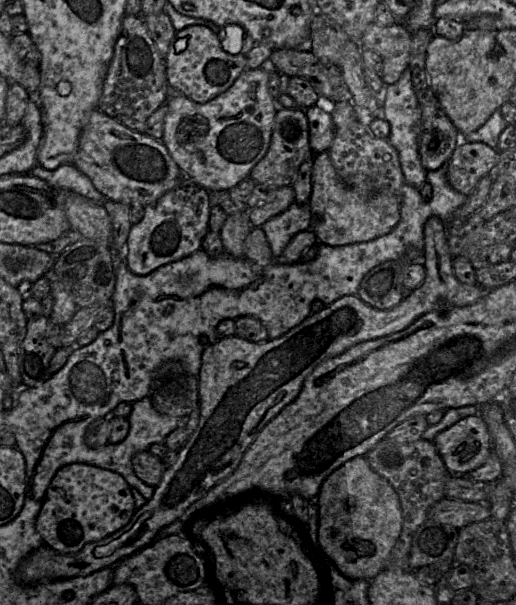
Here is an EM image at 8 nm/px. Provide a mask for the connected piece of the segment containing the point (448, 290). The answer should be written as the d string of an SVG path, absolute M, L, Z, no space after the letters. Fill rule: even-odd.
M431 216L427 219L424 224L424 236L425 236L425 251L423 257L423 265L426 270L426 277L423 283L406 298L403 298L402 301L396 305L395 307L388 309L388 310L379 310L371 307L370 305L364 303L357 295L345 295L340 297L339 299L332 302L330 305L326 305L320 312L310 314L305 320L303 320L300 324L295 326L294 328L290 329L288 332L283 334L282 336L264 341L264 342L250 342L245 339L239 338L237 336L232 336L229 338L217 340L212 345L209 345L204 349L202 352L201 357L201 368L198 375L198 385L199 385L199 410L200 410L200 418L197 428L193 432L193 434L189 437L186 444L183 446L182 449L179 451L179 456L176 459L175 463L172 464L170 467L165 467L165 471L163 473L162 479L160 483L154 489L154 495L150 500L136 509L132 519L126 524L124 527L119 529L118 531L114 532L102 538L100 540L88 543L85 545L80 551L76 553L60 553L48 545L41 546L40 548L34 550L30 554L28 554L19 564L18 566L18 576L25 581L28 582L37 582L37 581L55 581L59 579L65 579L80 575L86 575L102 568L114 568L114 566L119 563L121 560L133 555L134 553L140 551L141 549L145 548L147 545L152 543L160 534L164 531L164 529L173 523L176 520L184 518L185 514L189 511L191 506L199 501L212 487L214 487L217 483L222 481L223 479L227 478L230 474L232 474L235 469L240 464L242 457L258 434L262 431L264 426L273 419L285 406L290 404L294 401L297 396L299 395L302 386L307 379L307 377L324 361L340 355L350 347L372 339L388 336L399 332L406 327L408 327L411 323L413 323L416 319L421 317L422 315L431 312L433 310L437 310L444 307L464 307L471 305L478 301L481 297L485 295L488 291L481 287L480 285L467 285L461 283L455 276L453 272L453 256L450 252L447 237L448 237L448 225L446 225L439 217Z

